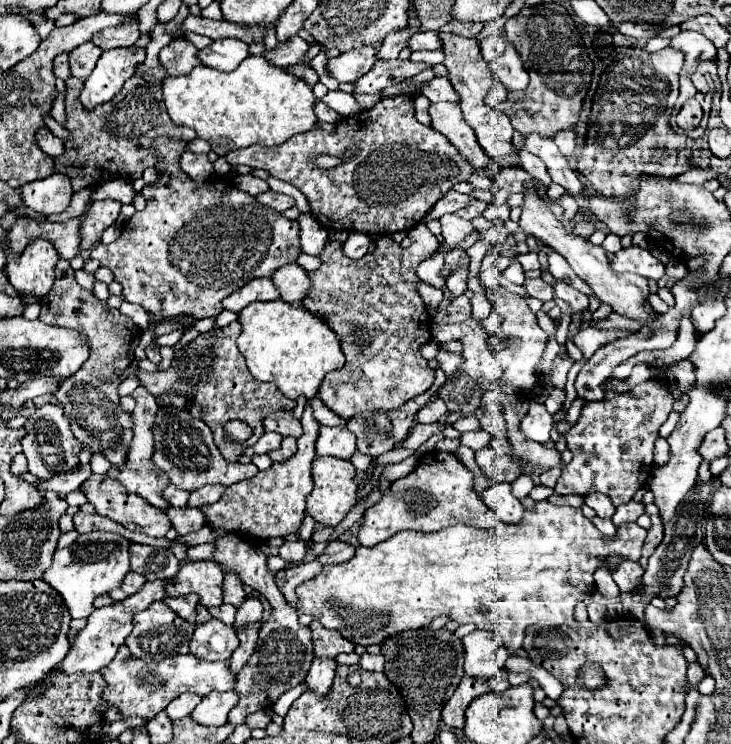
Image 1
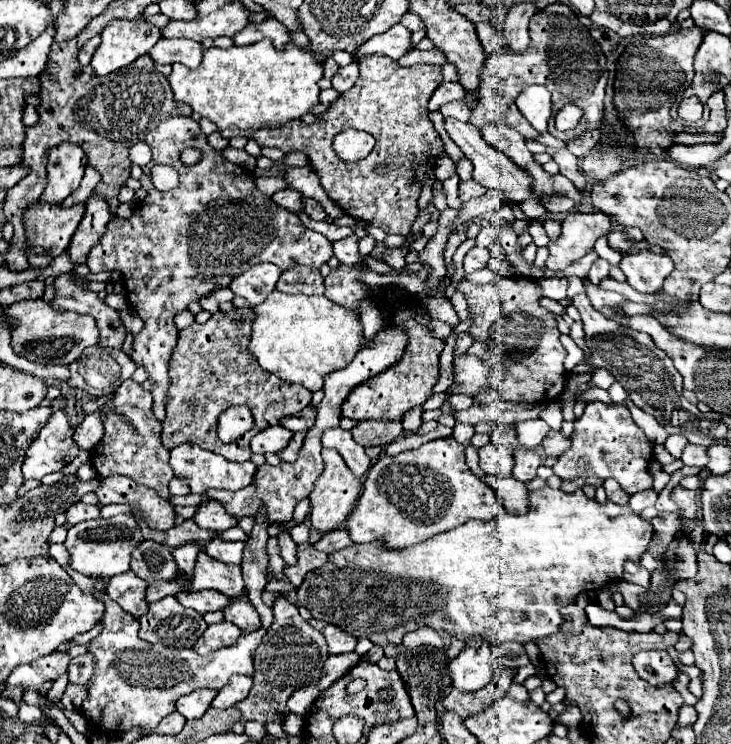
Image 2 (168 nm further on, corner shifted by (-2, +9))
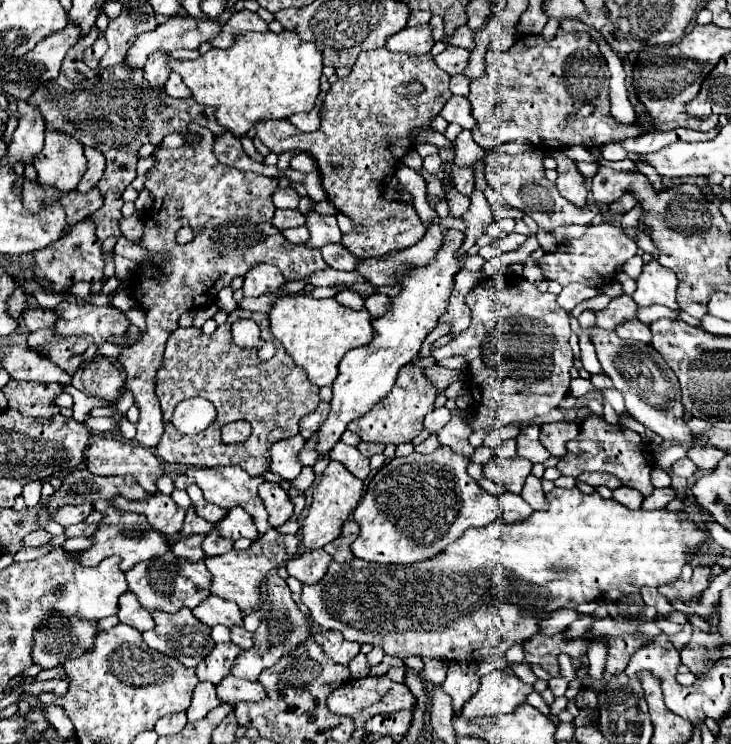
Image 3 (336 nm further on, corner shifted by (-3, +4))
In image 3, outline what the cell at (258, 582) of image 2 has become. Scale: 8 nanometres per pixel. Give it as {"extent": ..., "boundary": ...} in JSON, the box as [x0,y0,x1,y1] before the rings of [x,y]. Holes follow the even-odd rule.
{"extent":[186,467,272,535],"boundary":[[[198,467],[198,469],[188,469],[186,475],[192,475],[196,479],[196,485],[202,489],[206,501],[224,509],[230,509],[233,506],[244,507],[252,515],[260,535],[264,535],[272,527],[268,523],[268,513],[264,509],[264,503],[258,497],[258,485],[264,481],[262,477],[252,477],[246,471],[242,471],[242,467],[212,467],[212,469]]]}

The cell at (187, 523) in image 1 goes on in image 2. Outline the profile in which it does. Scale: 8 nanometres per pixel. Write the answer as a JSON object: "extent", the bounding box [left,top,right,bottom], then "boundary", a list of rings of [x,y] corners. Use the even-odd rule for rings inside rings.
{"extent":[193,500,237,532],"boundary":[[[207,500],[207,502],[201,502],[197,506],[193,522],[199,528],[207,528],[207,530],[213,530],[213,532],[223,532],[223,530],[235,526],[237,518],[227,514],[225,508],[217,500]]]}

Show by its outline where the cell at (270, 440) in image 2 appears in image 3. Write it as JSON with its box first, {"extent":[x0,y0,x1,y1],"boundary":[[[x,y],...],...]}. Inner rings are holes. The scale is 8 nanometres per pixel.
{"extent":[270,435,306,479],"boundary":[[[300,435],[274,443],[270,447],[270,457],[272,457],[270,471],[278,473],[284,479],[296,479],[302,471],[302,465],[298,461],[298,453],[304,447],[304,443],[306,441]]]}

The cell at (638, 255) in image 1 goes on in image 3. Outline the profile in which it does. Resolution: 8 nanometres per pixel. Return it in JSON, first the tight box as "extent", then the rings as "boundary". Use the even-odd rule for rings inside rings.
{"extent":[632,261,678,311],"boundary":[[[650,261],[648,265],[644,265],[636,283],[638,283],[638,289],[632,299],[640,307],[664,305],[672,311],[678,309],[678,303],[676,303],[678,279],[670,269],[662,267],[658,261]]]}

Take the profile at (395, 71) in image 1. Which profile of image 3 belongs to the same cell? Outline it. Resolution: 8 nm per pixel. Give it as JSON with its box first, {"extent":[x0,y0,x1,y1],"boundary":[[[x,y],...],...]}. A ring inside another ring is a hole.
{"extent":[434,45,470,75],"boundary":[[[448,45],[444,53],[436,55],[434,61],[438,63],[440,69],[444,69],[448,75],[458,75],[466,69],[468,65],[468,59],[470,59],[470,51],[468,49],[462,49],[462,47],[452,47]]]}

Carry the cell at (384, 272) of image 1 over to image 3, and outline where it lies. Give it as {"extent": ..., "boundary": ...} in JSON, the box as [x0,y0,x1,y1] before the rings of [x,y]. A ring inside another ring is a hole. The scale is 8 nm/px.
{"extent":[348,365,436,445],"boundary":[[[405,365],[400,369],[396,385],[388,393],[388,397],[376,403],[370,413],[362,415],[360,419],[354,419],[348,425],[348,429],[368,443],[382,443],[382,445],[408,443],[422,431],[422,419],[426,417],[426,413],[434,409],[434,399],[436,391],[430,385],[430,381],[424,377],[422,369]]]}

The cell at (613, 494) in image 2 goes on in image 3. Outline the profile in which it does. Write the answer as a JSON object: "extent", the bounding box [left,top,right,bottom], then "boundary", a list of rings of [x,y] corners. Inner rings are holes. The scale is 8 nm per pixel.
{"extent":[612,487,644,509],"boundary":[[[618,487],[618,489],[614,489],[614,495],[612,495],[616,501],[620,501],[620,503],[624,503],[624,505],[628,505],[630,509],[640,509],[640,501],[644,501],[644,497],[642,497],[642,493],[640,491],[636,491],[636,489],[632,489],[632,487]]]}

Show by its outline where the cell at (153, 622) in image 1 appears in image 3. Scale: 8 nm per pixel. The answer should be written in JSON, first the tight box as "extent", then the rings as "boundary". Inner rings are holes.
{"extent":[144,609,216,667],"boundary":[[[180,609],[178,613],[174,615],[168,615],[164,611],[154,611],[152,613],[154,621],[156,621],[156,629],[152,631],[146,631],[144,633],[144,641],[150,649],[158,651],[158,653],[164,653],[168,657],[174,657],[178,659],[182,665],[186,667],[196,667],[210,651],[212,647],[216,645],[210,637],[210,629],[204,627],[204,623],[200,623],[190,609]]]}

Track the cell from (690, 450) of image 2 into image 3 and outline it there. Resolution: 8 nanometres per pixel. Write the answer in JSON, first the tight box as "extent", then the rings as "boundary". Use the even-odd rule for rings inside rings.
{"extent":[670,457,696,477],"boundary":[[[684,457],[684,459],[676,461],[676,463],[670,467],[670,471],[672,471],[674,475],[680,475],[680,477],[690,477],[692,473],[696,473],[696,467],[694,467],[694,463],[692,463],[688,457]]]}

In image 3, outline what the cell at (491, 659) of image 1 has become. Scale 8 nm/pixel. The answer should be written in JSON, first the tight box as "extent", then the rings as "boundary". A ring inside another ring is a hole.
{"extent":[444,663,480,713],"boundary":[[[448,663],[444,691],[452,697],[454,713],[460,713],[464,703],[478,691],[480,677],[476,675],[476,663]]]}

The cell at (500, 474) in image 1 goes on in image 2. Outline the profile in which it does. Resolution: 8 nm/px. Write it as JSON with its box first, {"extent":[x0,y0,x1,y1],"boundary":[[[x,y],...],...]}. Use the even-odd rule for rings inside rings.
{"extent":[479,444,513,478],"boundary":[[[485,444],[483,448],[479,448],[479,466],[485,474],[493,474],[499,478],[509,478],[511,470],[513,470],[513,454],[511,450],[503,448],[503,446],[495,446],[495,444]]]}

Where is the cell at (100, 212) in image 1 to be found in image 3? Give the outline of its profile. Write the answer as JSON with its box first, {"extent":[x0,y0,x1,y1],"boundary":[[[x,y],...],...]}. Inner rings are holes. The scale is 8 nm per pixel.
{"extent":[34,219,104,293],"boundary":[[[84,219],[80,223],[76,223],[72,227],[70,233],[66,233],[54,247],[46,247],[40,251],[34,251],[34,281],[52,293],[64,293],[68,291],[74,283],[78,281],[100,281],[102,279],[102,269],[104,269],[104,261],[102,261],[102,241],[96,239],[94,235],[94,223]]]}

